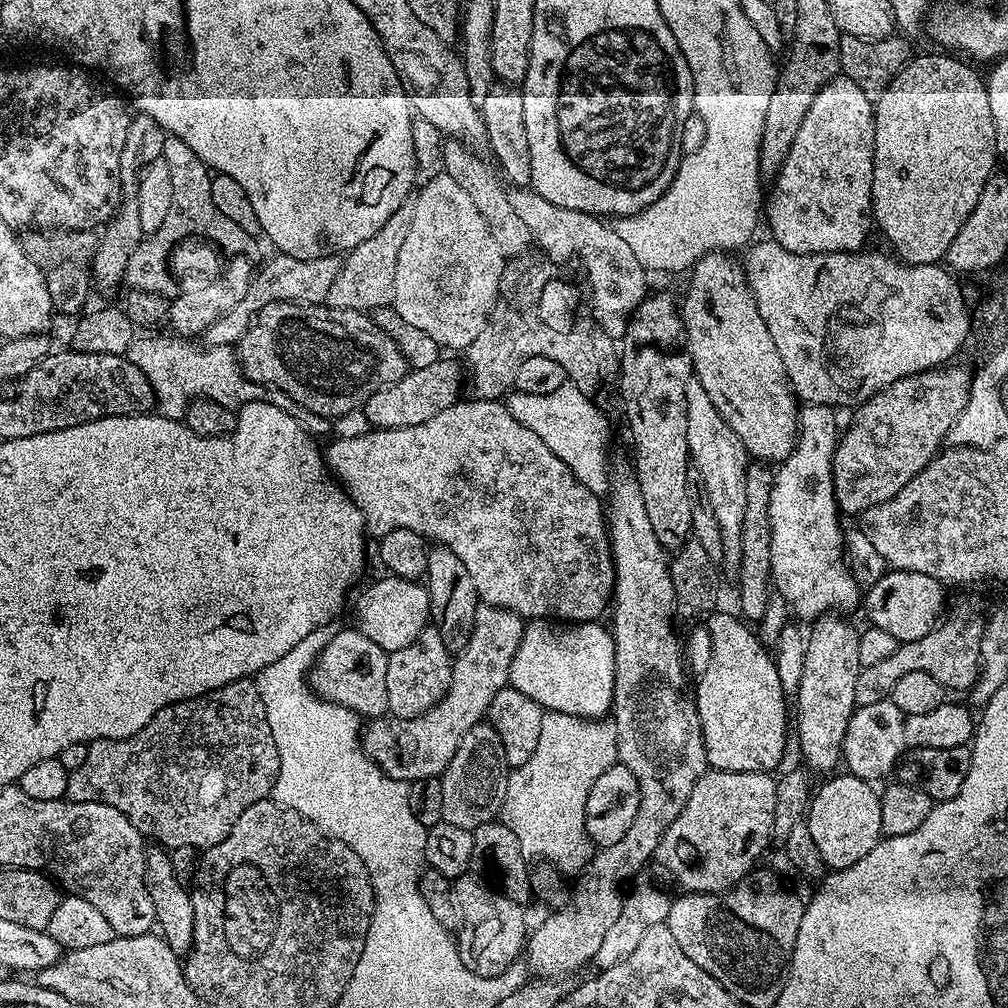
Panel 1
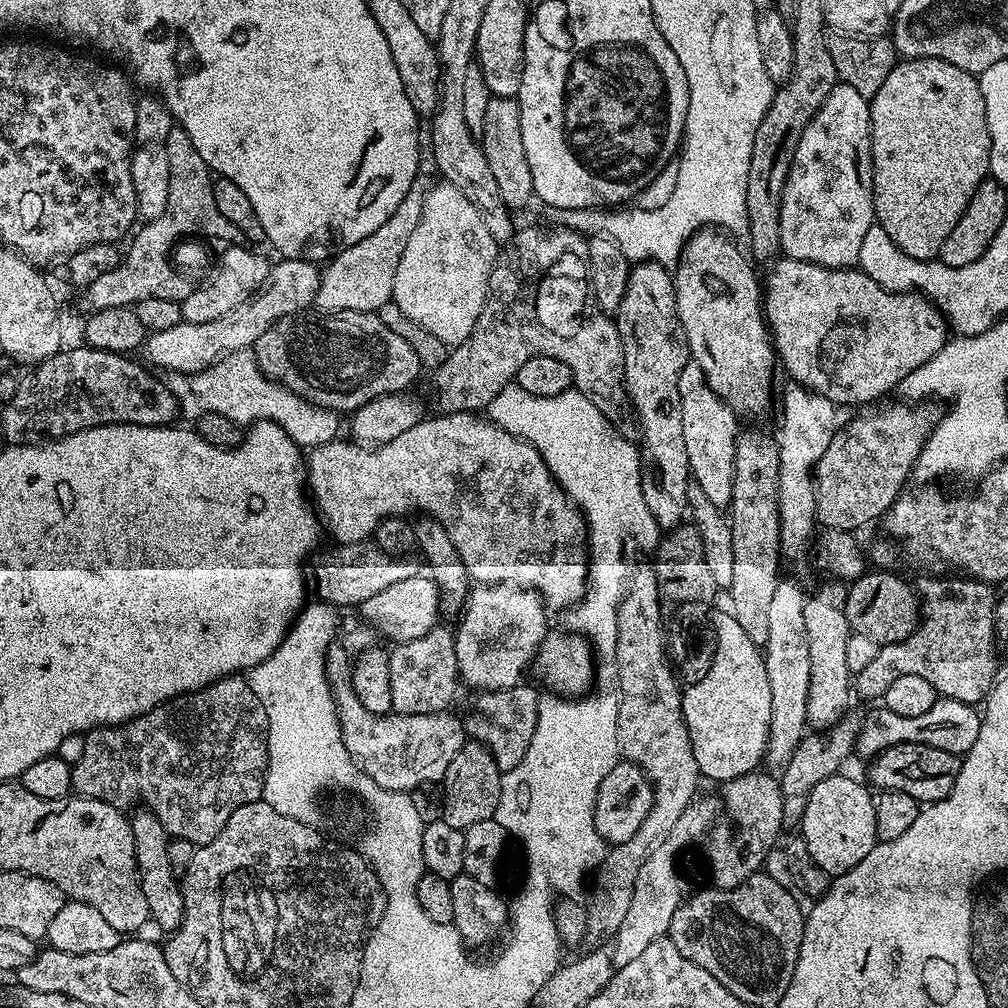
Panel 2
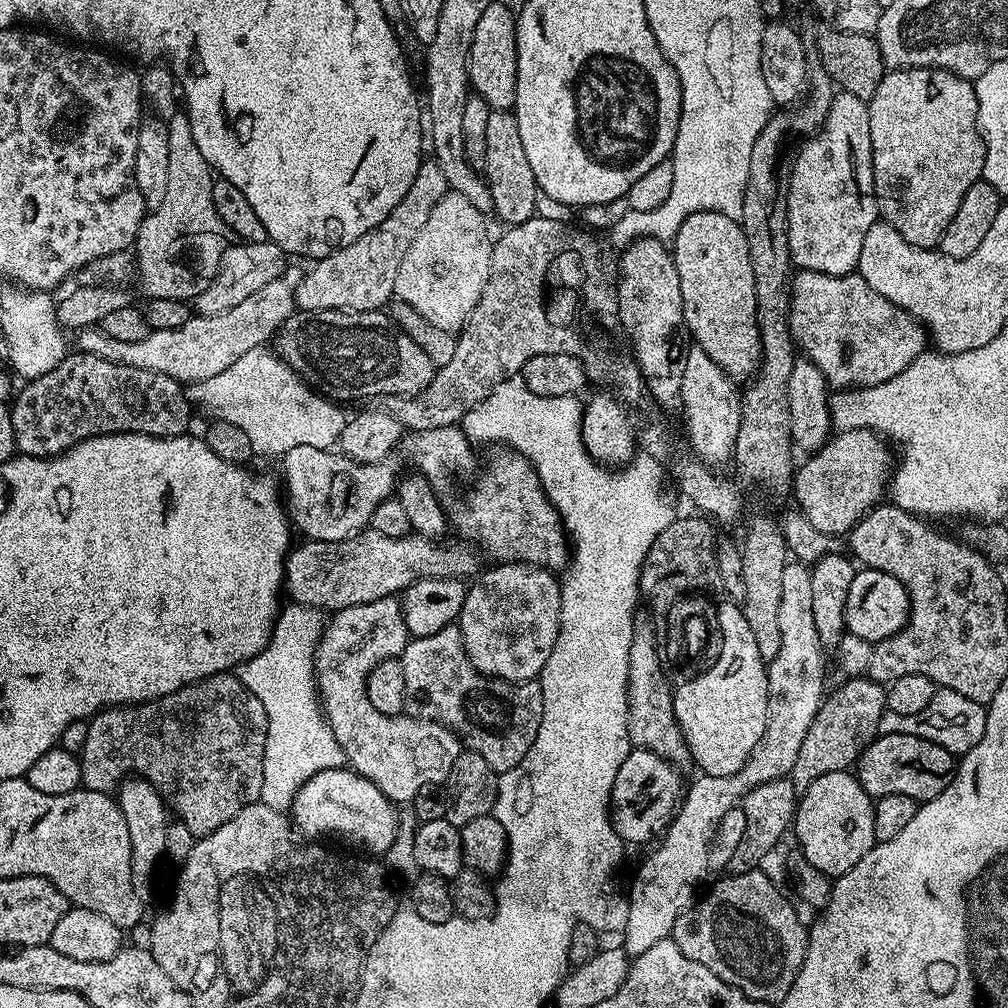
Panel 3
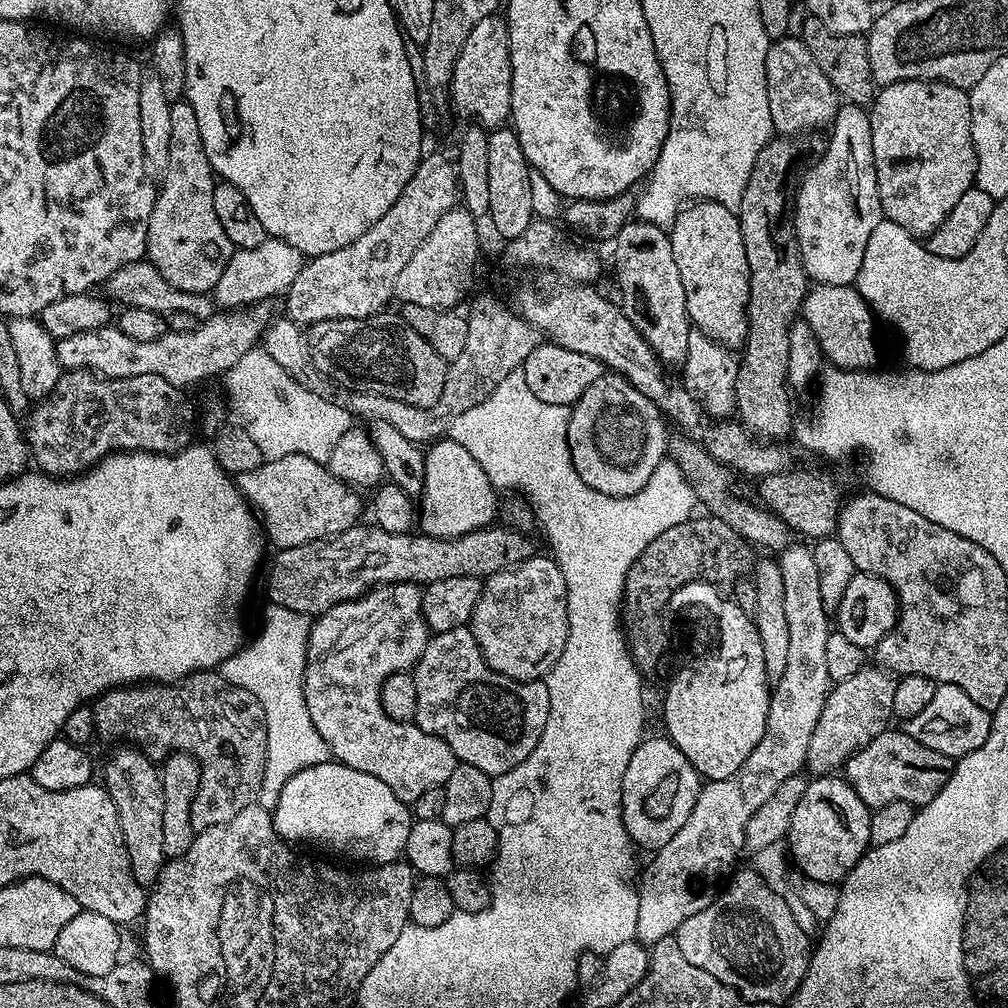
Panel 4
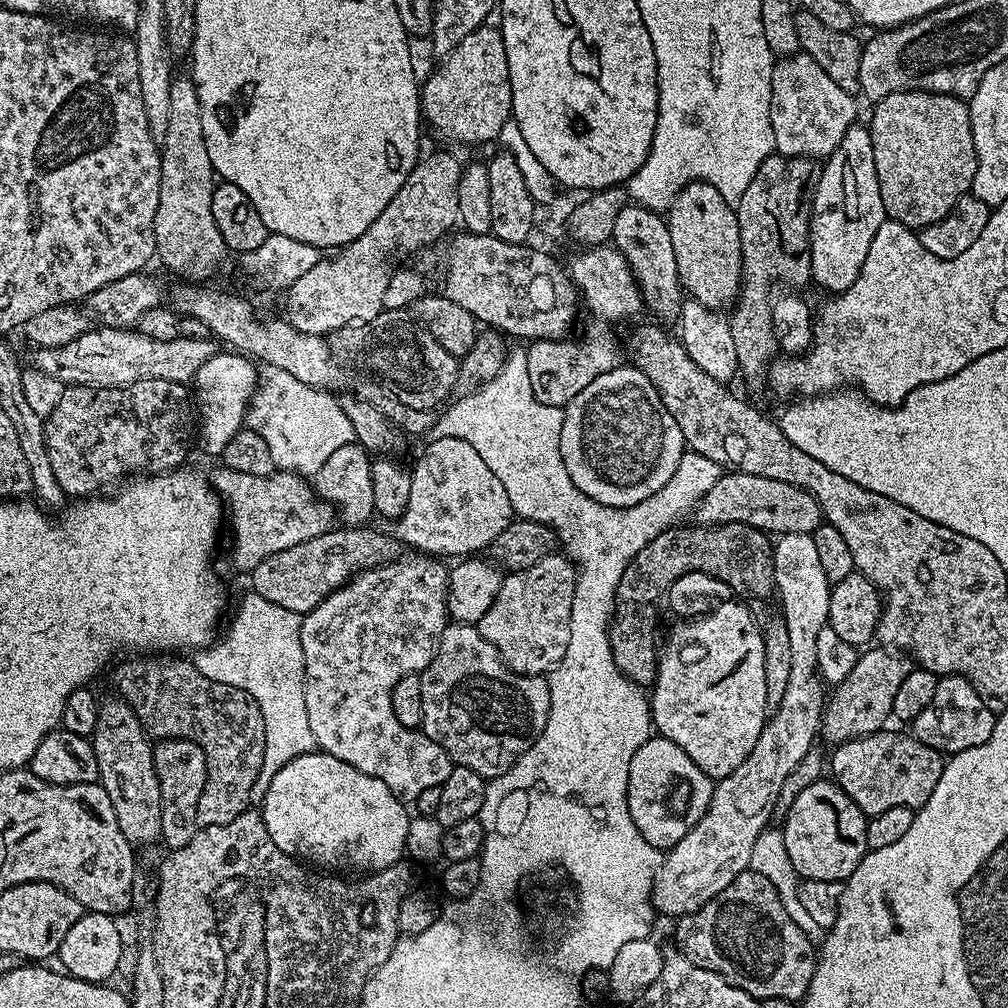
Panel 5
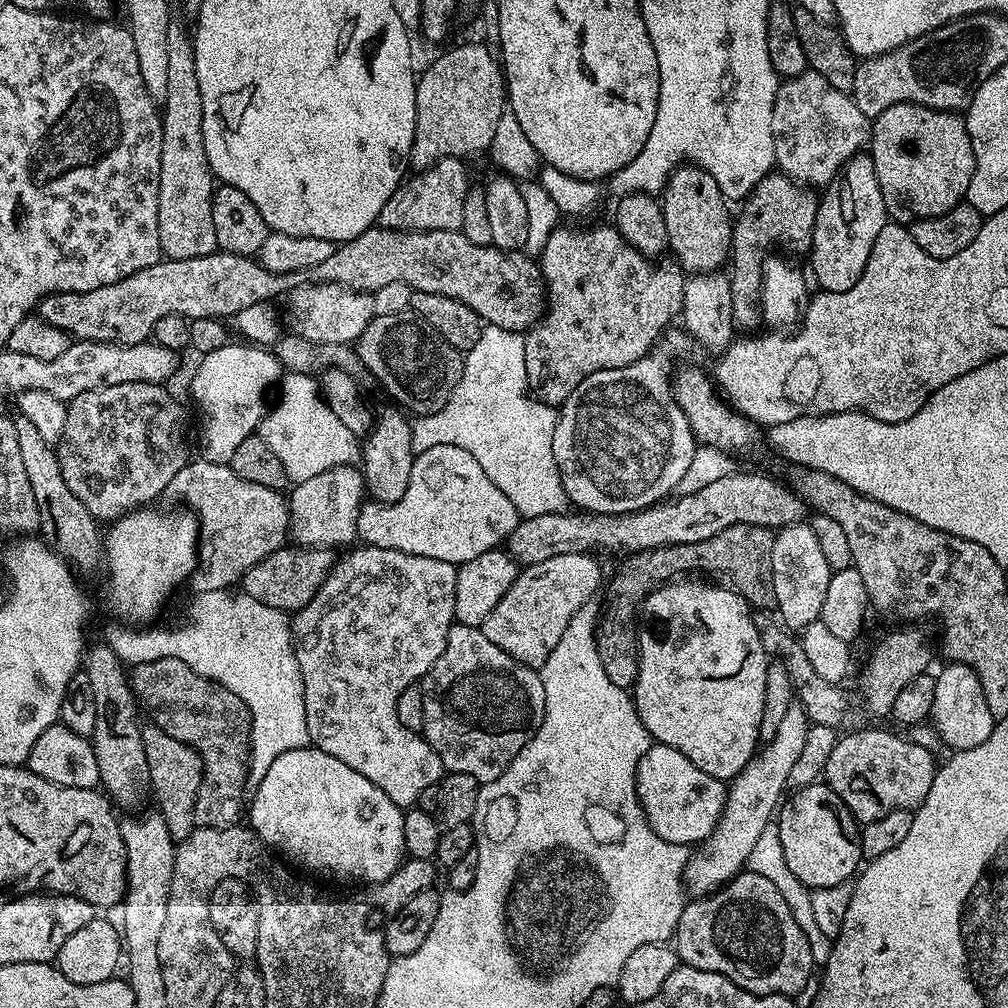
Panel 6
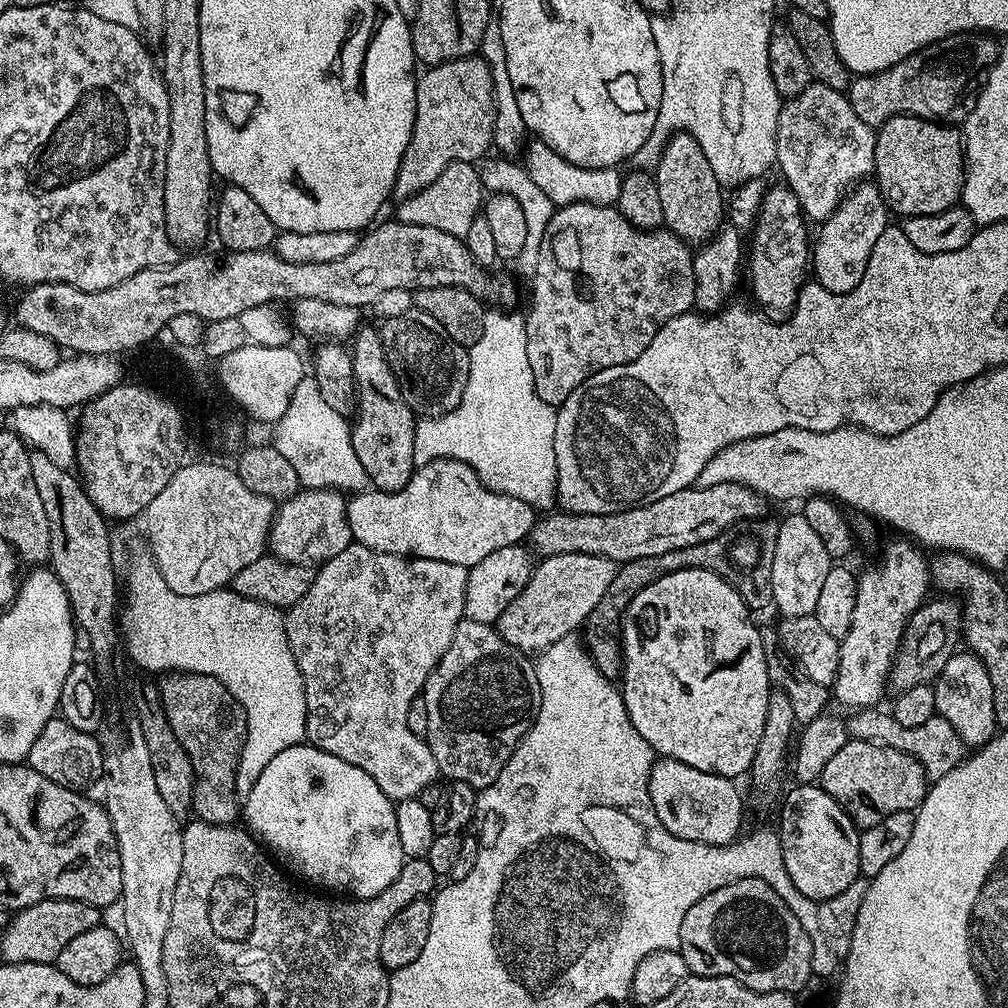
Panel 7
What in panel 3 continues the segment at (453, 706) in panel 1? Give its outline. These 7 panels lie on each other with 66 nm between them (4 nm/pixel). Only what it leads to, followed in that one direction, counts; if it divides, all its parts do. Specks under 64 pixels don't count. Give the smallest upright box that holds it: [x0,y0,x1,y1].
[314,563,561,806]

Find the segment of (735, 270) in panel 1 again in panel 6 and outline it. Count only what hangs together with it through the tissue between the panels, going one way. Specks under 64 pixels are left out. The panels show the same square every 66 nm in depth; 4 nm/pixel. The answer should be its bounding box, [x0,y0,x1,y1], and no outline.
[662,162,734,273]

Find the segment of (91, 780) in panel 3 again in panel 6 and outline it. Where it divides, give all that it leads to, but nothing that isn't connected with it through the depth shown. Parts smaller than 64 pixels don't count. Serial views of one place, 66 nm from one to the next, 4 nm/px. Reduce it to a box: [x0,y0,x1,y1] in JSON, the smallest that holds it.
[130,658,252,828]

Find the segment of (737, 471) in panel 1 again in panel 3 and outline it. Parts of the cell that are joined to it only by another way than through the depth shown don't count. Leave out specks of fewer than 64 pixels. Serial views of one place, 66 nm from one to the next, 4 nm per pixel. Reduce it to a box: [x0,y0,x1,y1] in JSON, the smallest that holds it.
[680,347,741,466]

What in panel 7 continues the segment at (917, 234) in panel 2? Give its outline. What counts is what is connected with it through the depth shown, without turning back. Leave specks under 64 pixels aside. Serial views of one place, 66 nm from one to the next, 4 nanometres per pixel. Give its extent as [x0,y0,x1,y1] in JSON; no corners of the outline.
[874,116,964,217]

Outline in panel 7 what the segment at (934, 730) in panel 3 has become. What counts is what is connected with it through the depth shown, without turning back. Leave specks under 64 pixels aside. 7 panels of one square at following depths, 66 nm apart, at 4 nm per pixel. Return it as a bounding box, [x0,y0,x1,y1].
[934,652,997,746]

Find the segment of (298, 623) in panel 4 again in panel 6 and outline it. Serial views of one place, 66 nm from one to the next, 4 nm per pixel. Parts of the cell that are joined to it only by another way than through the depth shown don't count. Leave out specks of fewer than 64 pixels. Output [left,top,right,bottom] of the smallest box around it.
[103,590,310,790]

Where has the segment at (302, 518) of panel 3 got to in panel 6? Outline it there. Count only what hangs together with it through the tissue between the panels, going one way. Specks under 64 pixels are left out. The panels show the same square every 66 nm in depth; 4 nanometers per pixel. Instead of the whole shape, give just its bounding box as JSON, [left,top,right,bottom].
[166,459,290,593]

